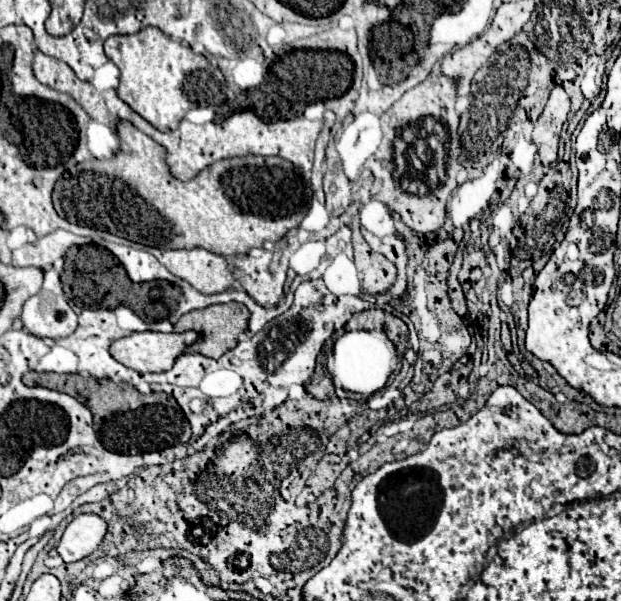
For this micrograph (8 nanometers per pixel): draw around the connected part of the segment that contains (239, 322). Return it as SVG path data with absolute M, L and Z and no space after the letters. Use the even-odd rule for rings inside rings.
M239 302L215 304L215 306L209 306L209 308L203 308L203 310L193 310L193 312L187 312L185 316L181 316L179 322L175 324L175 332L185 332L185 330L199 332L201 338L195 344L191 344L191 350L199 352L199 354L203 354L207 358L219 358L227 350L237 346L237 336L247 330L249 316L251 314L249 314L247 306L243 306Z

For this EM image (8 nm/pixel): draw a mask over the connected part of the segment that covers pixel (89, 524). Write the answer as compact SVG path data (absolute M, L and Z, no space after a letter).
M79 514L65 528L57 552L65 562L77 562L87 558L99 548L107 534L107 522L97 514Z

